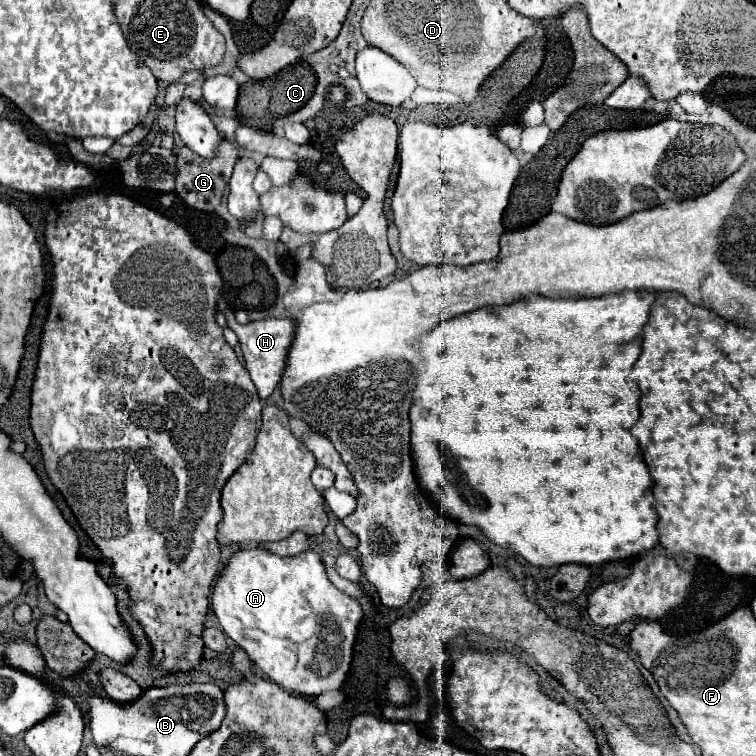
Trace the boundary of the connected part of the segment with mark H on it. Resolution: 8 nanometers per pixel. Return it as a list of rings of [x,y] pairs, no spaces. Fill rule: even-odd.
[[[288,317],[286,319],[262,319],[262,321],[254,321],[254,323],[246,323],[246,325],[232,321],[232,323],[228,323],[228,327],[238,335],[242,355],[244,355],[244,365],[252,377],[252,383],[258,389],[260,399],[266,401],[280,381],[282,367],[284,367],[286,353],[288,353],[288,345],[292,341],[294,327],[292,327],[290,319]]]

